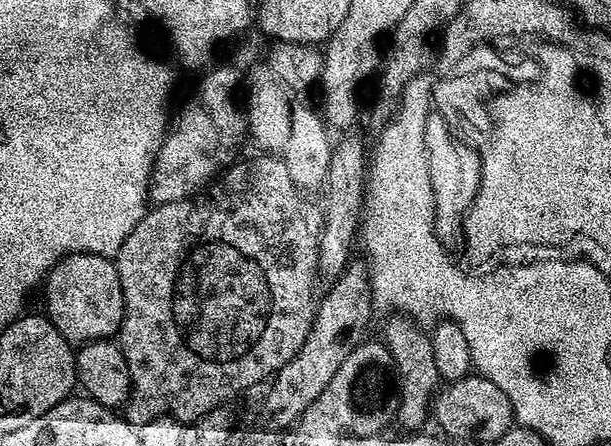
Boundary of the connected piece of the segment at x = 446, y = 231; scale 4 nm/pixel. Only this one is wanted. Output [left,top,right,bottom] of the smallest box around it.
[425,114,480,249]

